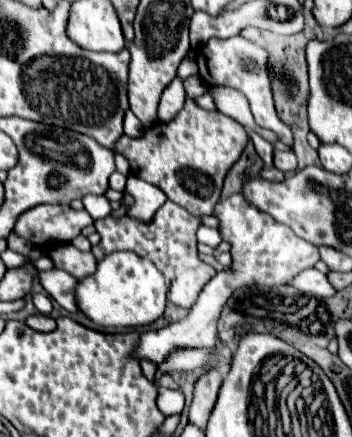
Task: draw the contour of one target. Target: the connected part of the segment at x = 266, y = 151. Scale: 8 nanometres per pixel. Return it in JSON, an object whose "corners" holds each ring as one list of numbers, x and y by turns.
{"corners":[[251,132,249,136,251,136,253,144,255,144,257,154,259,154,259,156,261,156,261,160,265,162,265,166,267,166,267,168,269,168,269,166,273,166,273,146,271,146,271,142,267,142,265,138,261,138,257,132]]}

